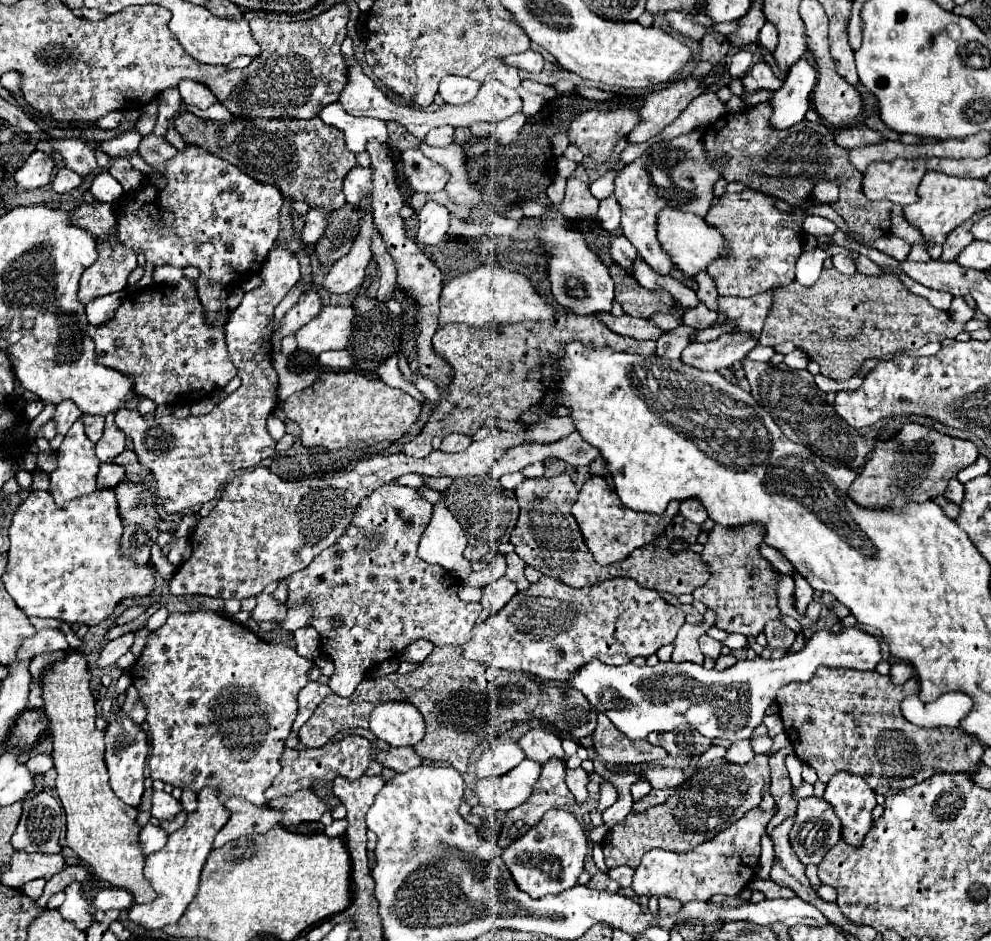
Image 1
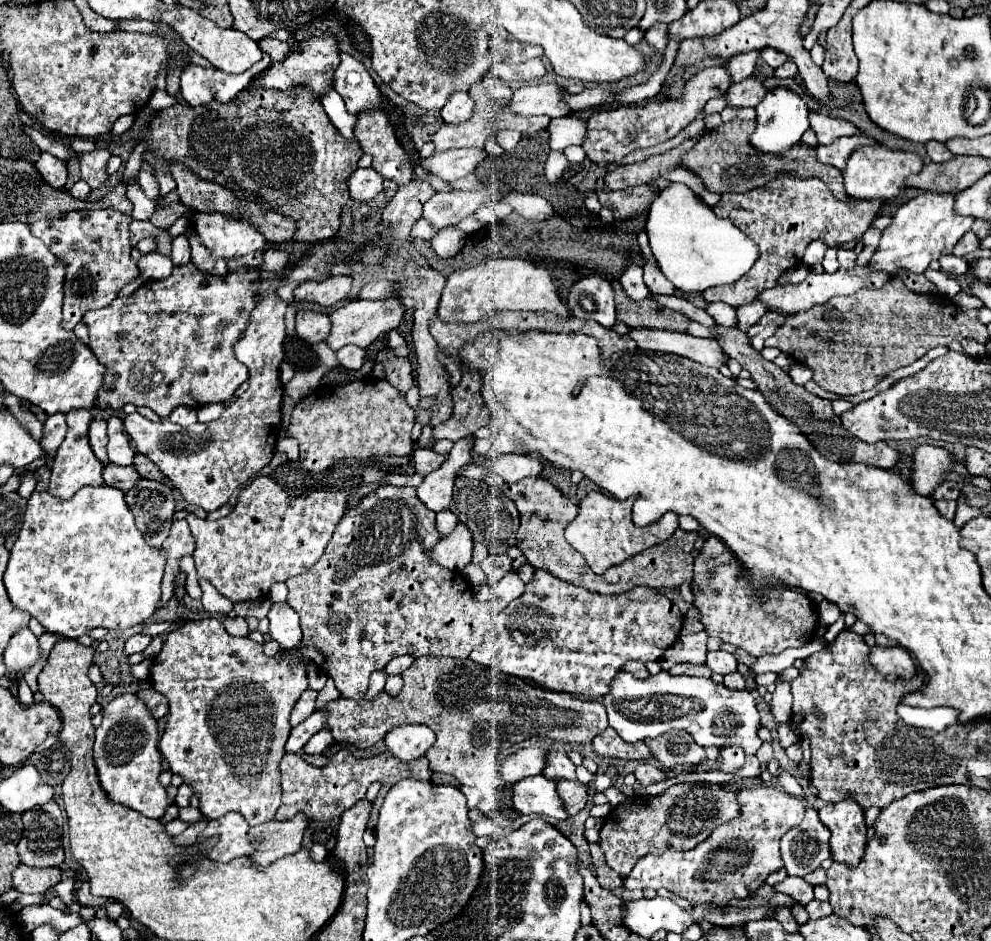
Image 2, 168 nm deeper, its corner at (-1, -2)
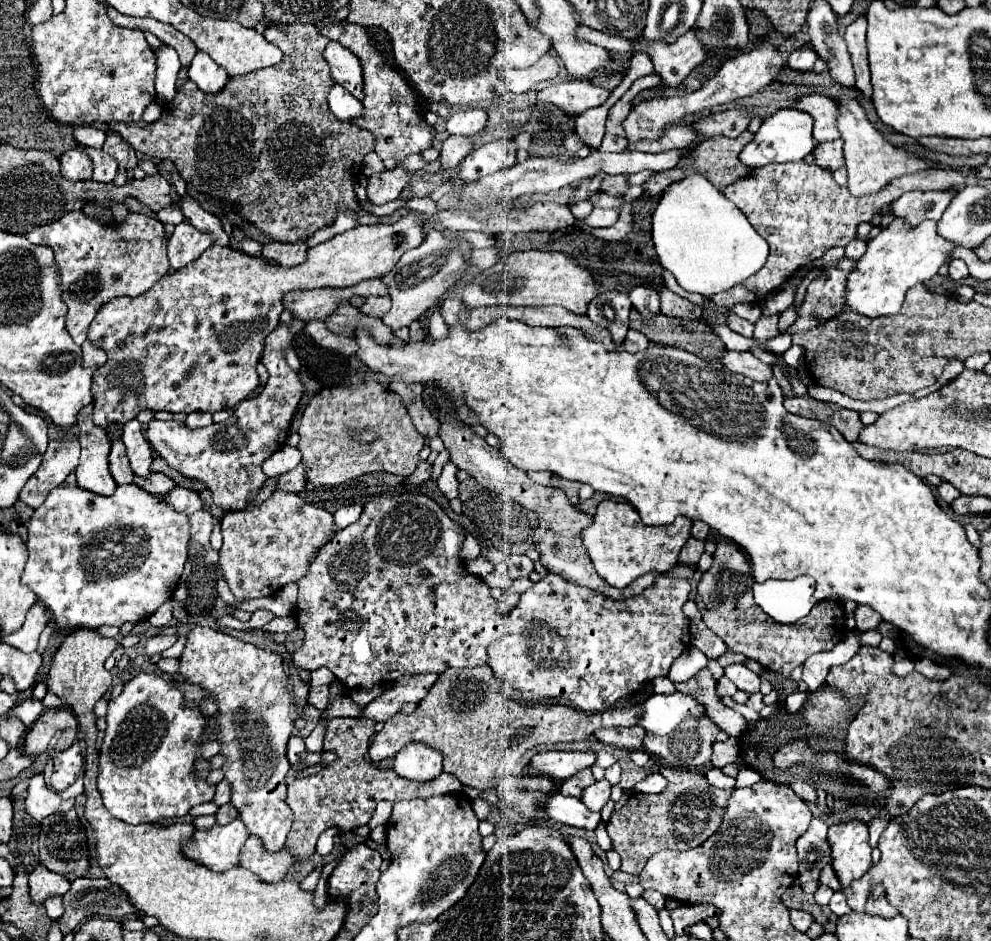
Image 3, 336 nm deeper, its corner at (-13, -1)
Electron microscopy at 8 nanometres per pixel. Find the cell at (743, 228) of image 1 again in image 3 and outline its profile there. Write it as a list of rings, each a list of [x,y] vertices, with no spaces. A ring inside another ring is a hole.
[[[805,160],[757,168],[749,176],[727,186],[723,194],[727,194],[727,198],[747,216],[749,224],[767,240],[769,258],[755,276],[747,278],[743,284],[739,284],[739,288],[731,288],[731,292],[715,294],[713,302],[721,308],[731,308],[737,302],[755,302],[785,284],[795,270],[815,258],[821,258],[825,250],[833,246],[847,246],[855,238],[859,222],[869,222],[879,210],[885,210],[901,194],[911,190],[949,190],[965,180],[967,176],[963,172],[929,168],[891,180],[883,192],[851,196],[845,186],[835,182],[831,172],[815,164],[807,164]]]

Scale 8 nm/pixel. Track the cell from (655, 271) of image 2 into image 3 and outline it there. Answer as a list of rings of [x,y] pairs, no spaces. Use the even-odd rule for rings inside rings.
[[[663,288],[661,290],[661,314],[673,316],[673,318],[683,318],[683,320],[701,320],[703,308],[699,308],[693,302]]]

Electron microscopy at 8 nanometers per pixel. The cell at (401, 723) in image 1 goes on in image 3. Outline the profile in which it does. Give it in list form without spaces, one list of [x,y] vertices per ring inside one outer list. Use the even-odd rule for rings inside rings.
[[[409,744],[395,756],[393,770],[407,780],[429,782],[441,774],[443,756],[425,744]]]

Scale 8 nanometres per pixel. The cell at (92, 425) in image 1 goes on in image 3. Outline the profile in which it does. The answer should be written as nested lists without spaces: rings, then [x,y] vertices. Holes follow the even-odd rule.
[[[115,440],[113,446],[111,446],[111,454],[109,454],[109,468],[111,468],[111,474],[117,482],[117,486],[121,484],[133,484],[133,472],[131,472],[131,466],[129,466],[129,460],[125,456],[125,448],[123,448],[123,442],[121,440]]]

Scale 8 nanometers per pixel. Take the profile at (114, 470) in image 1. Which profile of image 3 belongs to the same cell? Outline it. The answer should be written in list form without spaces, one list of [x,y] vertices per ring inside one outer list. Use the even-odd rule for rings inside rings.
[[[157,472],[151,474],[149,478],[135,476],[135,484],[139,488],[145,488],[149,494],[157,494],[157,496],[163,496],[163,494],[171,492],[171,488],[177,488],[177,484],[171,478],[167,478],[165,474],[157,474]]]

